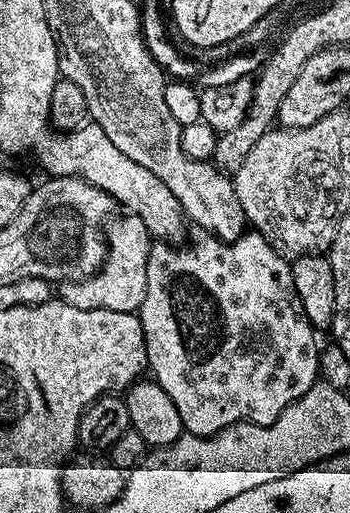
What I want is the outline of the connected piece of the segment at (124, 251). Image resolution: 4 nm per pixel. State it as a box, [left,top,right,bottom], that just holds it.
[59,213,151,313]

